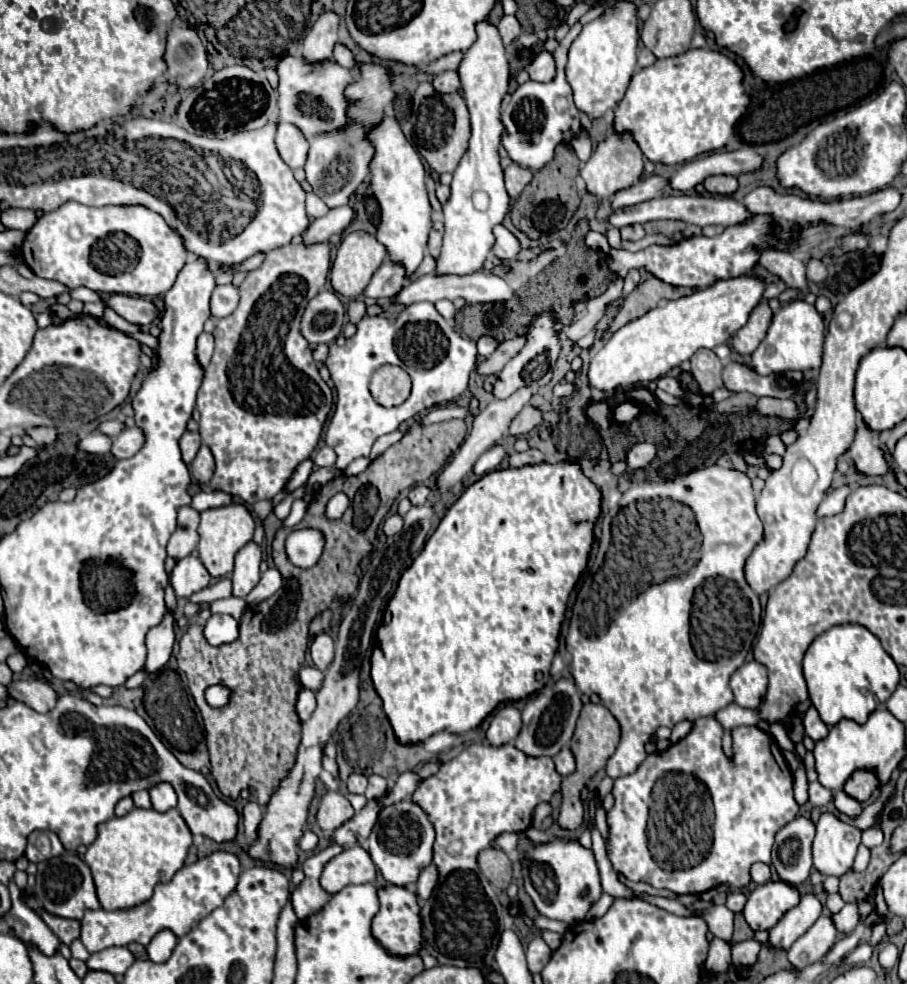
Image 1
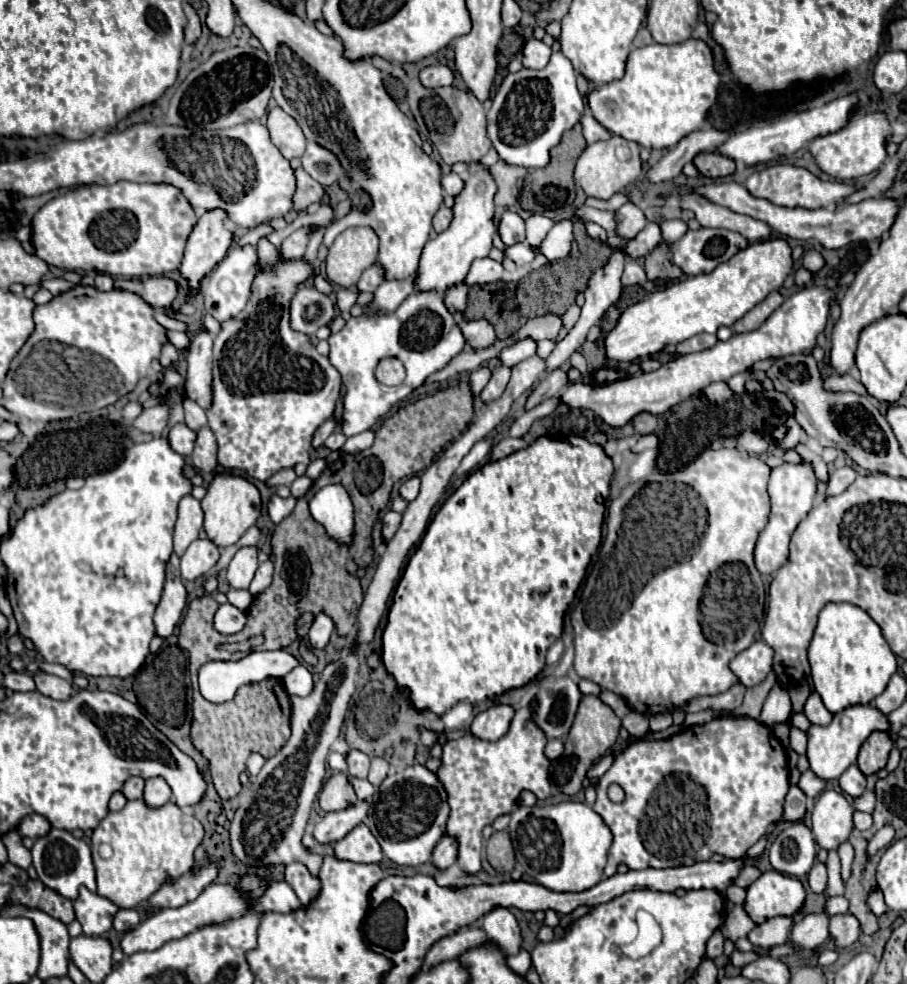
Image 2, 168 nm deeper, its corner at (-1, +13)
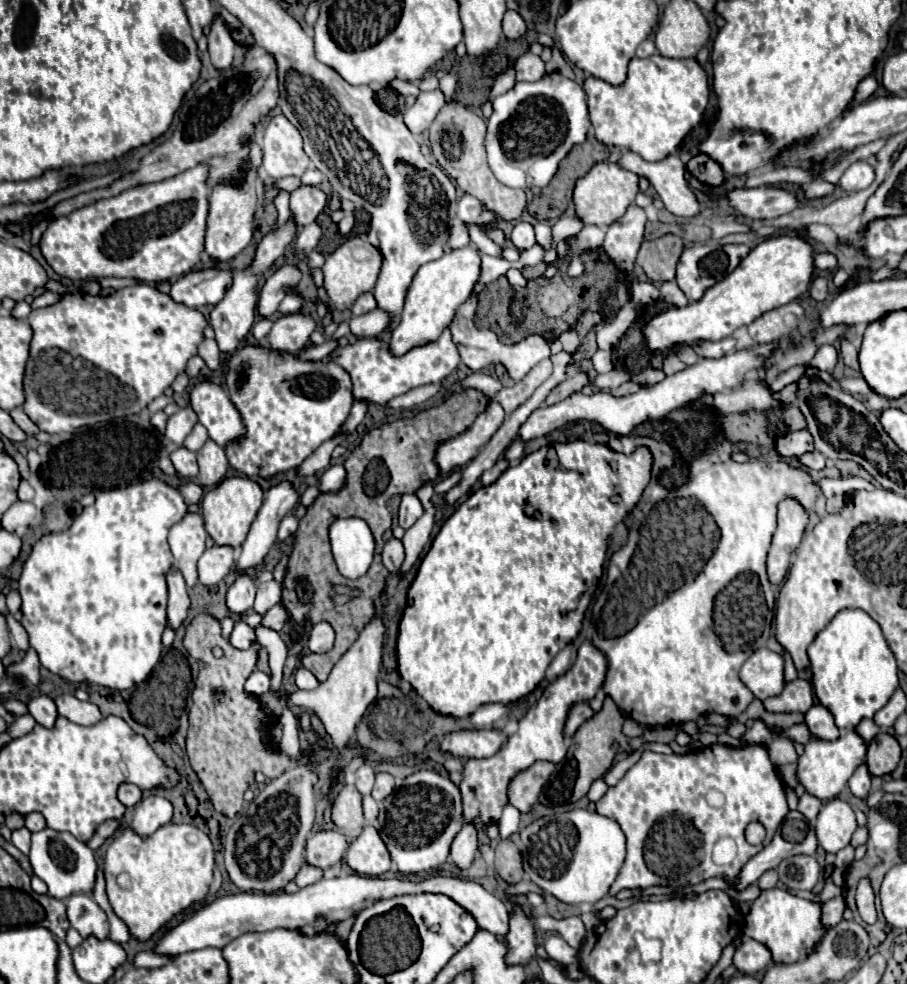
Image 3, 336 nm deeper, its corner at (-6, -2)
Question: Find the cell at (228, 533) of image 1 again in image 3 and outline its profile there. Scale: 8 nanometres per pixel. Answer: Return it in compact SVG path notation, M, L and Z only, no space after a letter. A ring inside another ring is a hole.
M246 476L224 478L216 488L212 488L202 498L202 518L204 518L206 532L214 538L216 544L228 544L232 548L242 546L242 542L246 540L246 534L250 530L250 524L262 506L262 500L264 500L264 490L260 488L258 482L254 482Z

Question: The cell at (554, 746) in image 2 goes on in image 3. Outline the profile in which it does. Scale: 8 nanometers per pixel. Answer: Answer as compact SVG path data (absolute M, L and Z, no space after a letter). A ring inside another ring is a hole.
M536 762L532 768L526 768L508 784L508 800L512 806L516 806L520 812L528 812L532 804L536 804L538 794L542 792L552 774L555 773L555 764L552 762Z

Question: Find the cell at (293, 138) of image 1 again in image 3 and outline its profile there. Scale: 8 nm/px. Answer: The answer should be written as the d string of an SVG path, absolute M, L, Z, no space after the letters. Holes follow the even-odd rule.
M284 114L274 116L264 128L262 152L262 168L272 178L302 176L310 166L310 158L302 148L300 132Z

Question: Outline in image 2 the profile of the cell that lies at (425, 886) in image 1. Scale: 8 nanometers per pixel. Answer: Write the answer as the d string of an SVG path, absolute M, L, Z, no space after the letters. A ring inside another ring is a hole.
M443 837L437 845L435 845L435 849L433 849L433 857L431 857L431 863L435 865L435 869L447 869L447 867L451 867L453 863L455 863L455 859L457 859L457 843L455 843L455 839L451 839L451 837Z

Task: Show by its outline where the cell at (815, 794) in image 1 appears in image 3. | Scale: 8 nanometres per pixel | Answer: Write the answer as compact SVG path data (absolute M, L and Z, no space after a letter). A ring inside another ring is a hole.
M804 794L804 796L800 798L800 802L798 802L798 812L800 812L800 814L804 814L810 822L814 822L814 820L816 820L816 816L818 816L820 808L822 808L822 802L820 802L818 798L810 796L810 794Z

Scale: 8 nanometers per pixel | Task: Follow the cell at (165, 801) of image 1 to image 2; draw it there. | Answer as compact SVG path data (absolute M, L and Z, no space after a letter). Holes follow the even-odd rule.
M163 777L147 779L145 781L145 795L143 795L143 799L151 807L165 805L167 801L171 801L171 787L167 785L167 781L163 781Z

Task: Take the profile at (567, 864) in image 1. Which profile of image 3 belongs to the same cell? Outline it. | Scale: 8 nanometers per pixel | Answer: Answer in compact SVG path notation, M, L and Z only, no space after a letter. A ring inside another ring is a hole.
M588 808L544 816L526 826L520 840L524 870L532 882L566 904L594 904L604 898L626 858L626 836L620 824Z

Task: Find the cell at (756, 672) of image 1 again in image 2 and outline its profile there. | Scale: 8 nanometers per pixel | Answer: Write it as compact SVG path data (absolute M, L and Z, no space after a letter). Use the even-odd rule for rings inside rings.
M755 641L749 649L731 659L731 671L745 687L759 685L771 671L773 649L765 641Z

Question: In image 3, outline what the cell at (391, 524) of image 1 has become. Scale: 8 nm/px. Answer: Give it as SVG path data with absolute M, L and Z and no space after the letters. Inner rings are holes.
M392 538L384 544L384 550L382 550L382 562L386 566L386 570L394 576L398 576L400 572L400 564L404 562L404 546L400 540Z

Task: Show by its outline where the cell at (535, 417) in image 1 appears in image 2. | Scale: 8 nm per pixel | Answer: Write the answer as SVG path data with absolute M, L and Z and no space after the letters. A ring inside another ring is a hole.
M555 369L551 371L549 375L545 375L531 391L531 395L527 397L527 403L525 403L525 409L533 409L535 405L539 405L541 401L545 401L547 397L553 397L553 395L559 395L565 387L567 387L567 373L561 371L561 369Z

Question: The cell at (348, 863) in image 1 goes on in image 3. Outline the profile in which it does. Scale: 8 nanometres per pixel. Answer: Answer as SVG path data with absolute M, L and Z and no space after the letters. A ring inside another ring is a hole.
M366 826L348 846L346 860L348 866L362 876L382 876L390 870L390 852L372 826Z

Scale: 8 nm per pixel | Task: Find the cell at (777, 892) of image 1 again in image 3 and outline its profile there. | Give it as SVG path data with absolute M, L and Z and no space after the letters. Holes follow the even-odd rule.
M782 888L762 890L762 894L752 902L750 914L746 916L744 936L750 936L764 944L770 950L774 964L794 964L804 960L826 934L826 926L822 924L820 916L822 916L820 902L792 896Z

